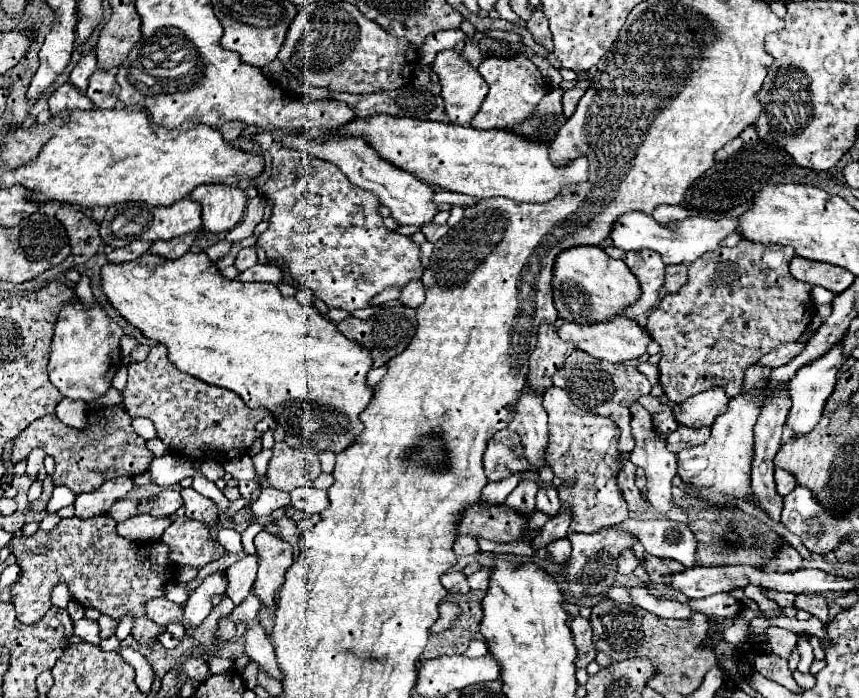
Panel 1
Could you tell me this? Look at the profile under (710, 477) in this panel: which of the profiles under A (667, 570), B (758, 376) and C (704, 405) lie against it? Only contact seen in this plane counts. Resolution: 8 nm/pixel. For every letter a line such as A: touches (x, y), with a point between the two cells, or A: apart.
A: apart
B: touches (753, 390)
C: touches (722, 413)

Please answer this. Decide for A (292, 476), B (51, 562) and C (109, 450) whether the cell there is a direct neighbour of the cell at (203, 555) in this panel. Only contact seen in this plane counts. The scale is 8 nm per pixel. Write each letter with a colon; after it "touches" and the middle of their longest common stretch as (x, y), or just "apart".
A: apart
B: touches (167, 553)
C: apart

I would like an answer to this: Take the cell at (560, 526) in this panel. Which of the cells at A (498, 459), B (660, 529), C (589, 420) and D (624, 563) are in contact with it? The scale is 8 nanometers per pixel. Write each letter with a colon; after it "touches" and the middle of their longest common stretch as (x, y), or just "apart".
A: apart
B: apart
C: touches (569, 513)
D: apart

